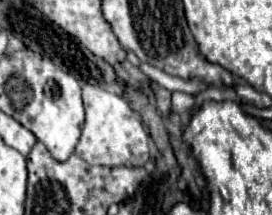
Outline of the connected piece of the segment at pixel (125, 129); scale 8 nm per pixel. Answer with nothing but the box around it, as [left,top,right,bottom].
[76,85,150,165]

